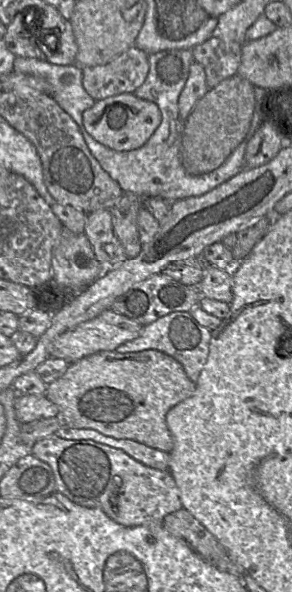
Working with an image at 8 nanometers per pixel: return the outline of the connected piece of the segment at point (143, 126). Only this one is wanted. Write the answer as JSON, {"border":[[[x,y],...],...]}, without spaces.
{"border":[[[123,93],[97,100],[83,112],[82,120],[86,132],[100,144],[115,151],[131,151],[147,142],[161,124],[162,114],[155,103],[140,99],[133,93]]]}

